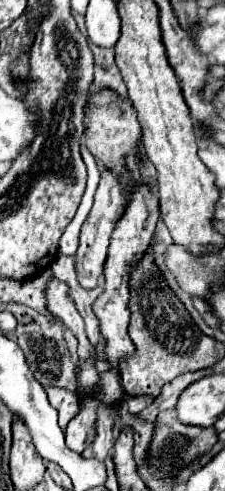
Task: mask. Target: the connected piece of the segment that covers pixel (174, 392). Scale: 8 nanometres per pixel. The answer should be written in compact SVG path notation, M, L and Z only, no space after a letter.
M207 369L207 371L197 371L197 373L187 373L187 375L175 377L173 381L169 381L169 383L161 389L161 395L151 403L151 407L143 409L139 415L145 417L145 419L149 419L149 421L155 421L155 417L157 417L159 411L163 411L163 409L173 409L175 403L177 403L177 399L179 399L179 393L181 393L185 387L189 387L193 381L197 381L199 377L203 377L203 375L207 375L207 373L209 373L209 369Z

